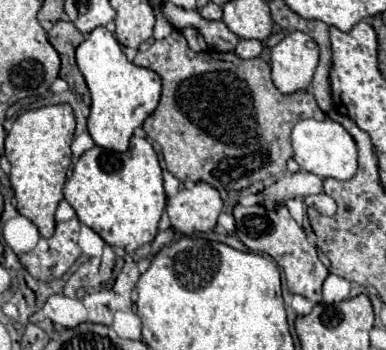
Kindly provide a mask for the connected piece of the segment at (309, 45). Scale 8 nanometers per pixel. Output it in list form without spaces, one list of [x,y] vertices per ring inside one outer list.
[[[286,33],[286,37],[272,49],[270,67],[272,83],[280,93],[296,93],[312,83],[320,59],[318,45],[306,33]]]

